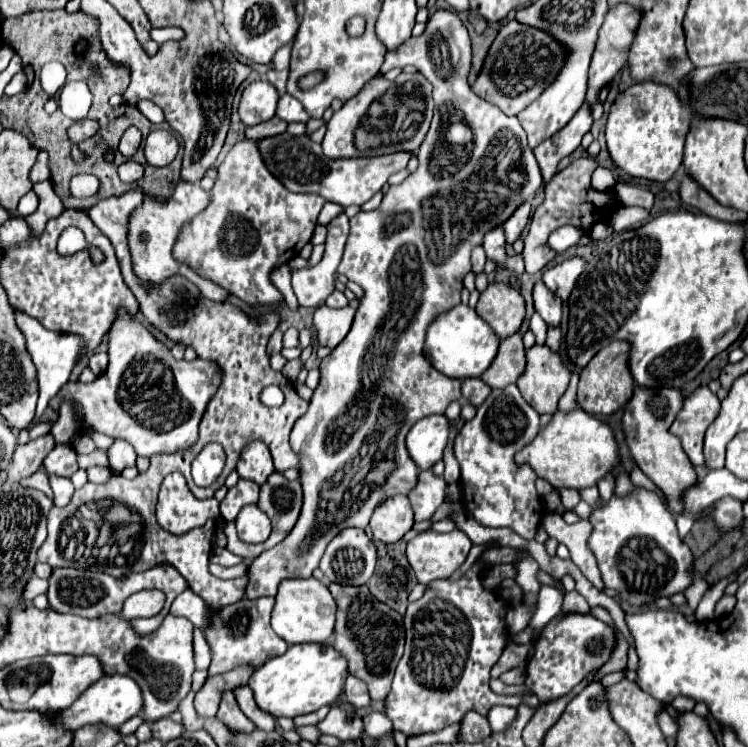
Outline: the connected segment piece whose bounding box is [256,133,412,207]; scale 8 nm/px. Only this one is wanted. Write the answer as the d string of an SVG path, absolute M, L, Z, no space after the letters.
M280 133L276 137L266 137L256 141L258 151L262 155L268 171L294 193L316 193L322 195L330 203L338 203L342 207L348 205L364 205L372 195L376 195L390 175L402 171L412 153L400 151L382 157L360 157L360 159L338 159L330 161L322 155L318 143L312 143L308 137L294 137L290 133Z

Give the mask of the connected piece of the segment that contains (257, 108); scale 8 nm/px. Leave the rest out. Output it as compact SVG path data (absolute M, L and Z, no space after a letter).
M254 81L242 91L240 119L244 125L258 125L274 117L278 103L278 91L268 81Z

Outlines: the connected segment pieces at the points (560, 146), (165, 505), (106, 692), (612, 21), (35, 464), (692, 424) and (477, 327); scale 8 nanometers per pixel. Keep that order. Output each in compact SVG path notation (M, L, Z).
M584 103L564 129L560 129L556 135L552 135L552 139L546 139L534 149L536 161L542 171L544 185L556 175L558 163L580 145L584 133L588 133L590 127L592 127L592 117L590 117L588 105Z
M170 473L160 487L156 519L158 525L172 533L184 533L192 527L204 525L208 519L220 515L218 501L200 501L192 495L182 473Z
M104 675L104 679L100 679L98 683L94 683L92 687L88 687L78 699L76 703L72 703L68 709L60 711L60 721L76 731L86 723L106 723L110 727L120 727L124 721L132 719L134 715L138 715L142 711L142 691L140 687L136 687L136 683L132 679L126 679L126 675Z
M620 3L614 9L608 11L606 21L600 29L600 37L596 43L596 51L592 55L592 63L590 63L590 71L588 71L588 93L586 93L586 101L592 103L592 117L600 119L602 117L602 103L600 99L596 99L596 95L600 95L600 87L608 87L608 83L614 79L614 75L620 71L620 67L626 63L626 55L628 55L628 47L634 39L634 31L636 25L640 21L640 11L636 11L634 7Z
M52 433L42 435L38 439L32 439L26 445L18 445L14 459L12 459L12 465L8 467L8 481L4 483L2 493L20 485L22 479L34 475L40 469L44 457L54 449L54 445L56 443L54 443Z
M700 387L690 397L686 397L682 411L676 415L670 427L670 433L680 437L682 449L692 461L692 465L704 463L702 455L704 431L716 419L718 411L720 411L718 397L708 387Z
M458 305L450 311L438 315L434 319L434 323L428 327L428 335L426 335L426 343L424 343L424 353L426 353L428 361L432 363L432 355L434 355L434 367L440 373L444 373L446 377L454 377L454 379L480 377L494 361L498 349L500 349L498 335L468 305Z

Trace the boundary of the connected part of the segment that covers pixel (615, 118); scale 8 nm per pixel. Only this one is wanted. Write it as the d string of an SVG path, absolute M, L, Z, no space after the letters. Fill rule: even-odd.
M636 83L632 87L628 87L626 91L618 93L616 101L610 107L610 115L606 121L606 143L608 143L608 151L612 161L628 175L632 177L644 177L650 181L668 181L678 167L682 165L684 159L684 139L690 127L690 111L688 107L684 107L678 99L678 95L660 83Z

